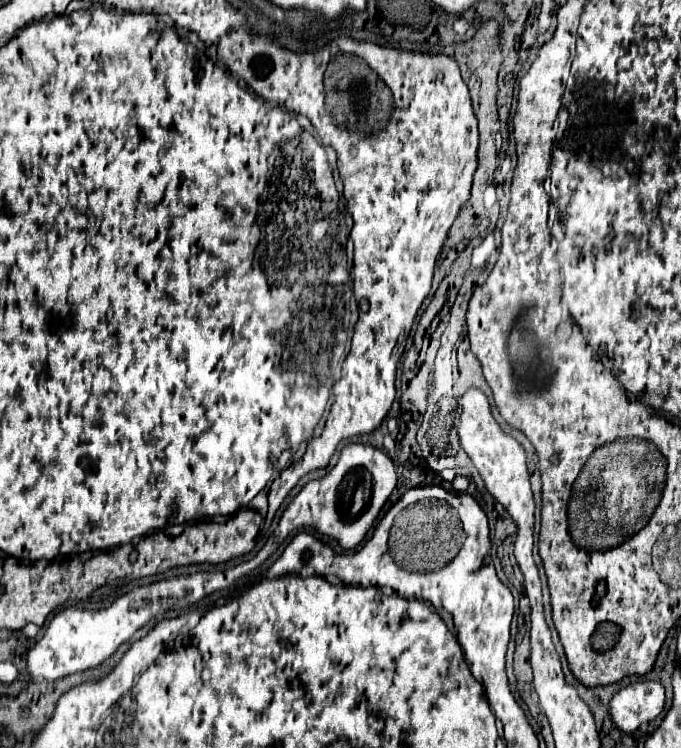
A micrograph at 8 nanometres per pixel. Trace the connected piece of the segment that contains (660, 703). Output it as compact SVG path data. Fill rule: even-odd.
M646 680L620 688L610 704L608 714L616 728L622 732L634 732L640 724L654 720L664 708L664 688L660 682Z

